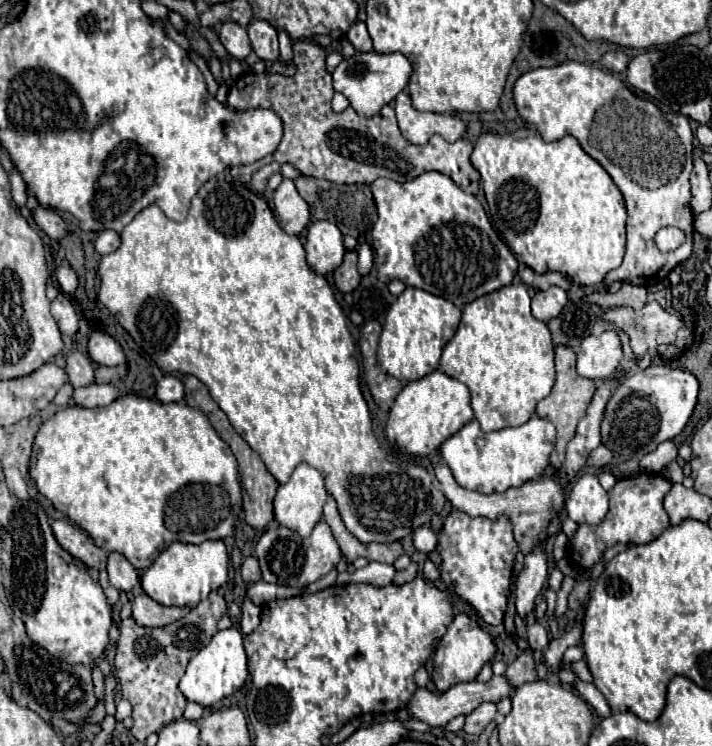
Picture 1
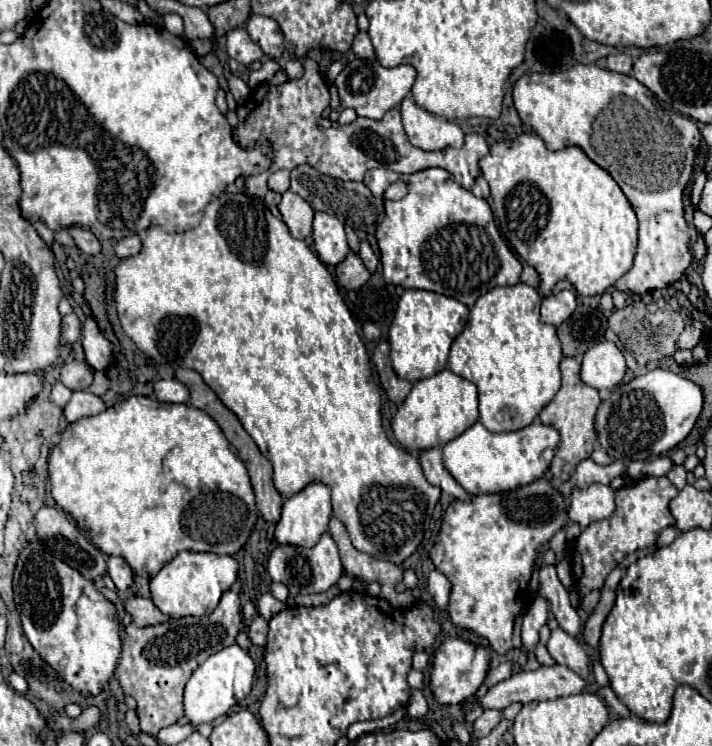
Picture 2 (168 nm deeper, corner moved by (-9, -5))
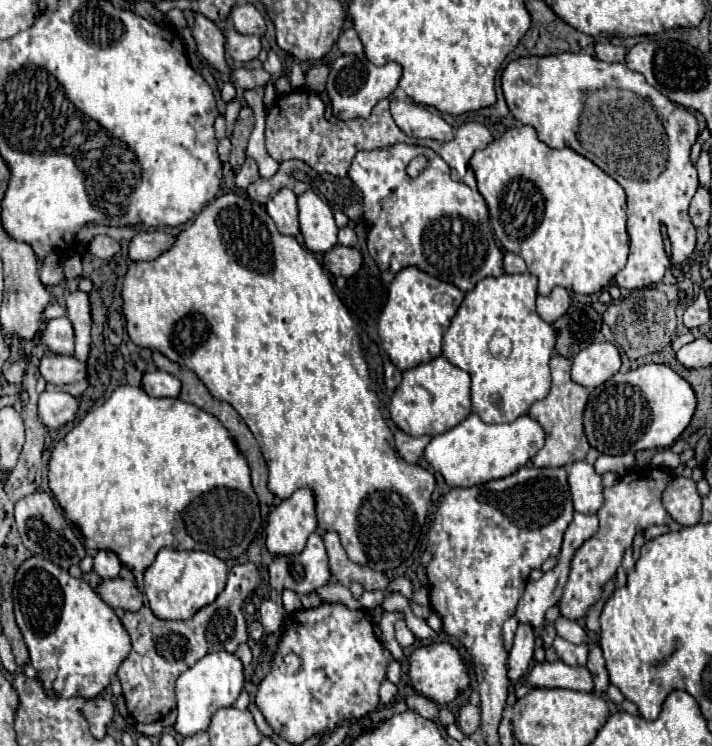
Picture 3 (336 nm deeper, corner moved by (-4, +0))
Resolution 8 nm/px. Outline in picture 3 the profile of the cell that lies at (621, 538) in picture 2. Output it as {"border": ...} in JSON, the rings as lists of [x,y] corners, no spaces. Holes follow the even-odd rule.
{"border":[[[636,469],[624,475],[614,487],[604,489],[604,503],[598,509],[598,519],[600,519],[600,529],[598,533],[588,539],[574,555],[572,559],[572,569],[568,583],[564,587],[564,595],[558,601],[560,615],[578,621],[586,617],[586,611],[600,599],[602,587],[614,577],[624,551],[632,545],[632,539],[638,531],[644,531],[650,525],[666,525],[670,521],[668,513],[662,507],[660,495],[664,487],[672,481],[670,471],[662,469]]]}

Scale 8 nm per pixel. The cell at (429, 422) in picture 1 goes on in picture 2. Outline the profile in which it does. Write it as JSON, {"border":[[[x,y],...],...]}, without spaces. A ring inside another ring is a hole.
{"border":[[[445,368],[439,374],[413,384],[409,396],[393,416],[391,428],[397,442],[403,448],[429,450],[435,446],[445,446],[453,438],[461,436],[467,428],[471,428],[477,420],[479,420],[479,410],[477,410],[475,384]]]}

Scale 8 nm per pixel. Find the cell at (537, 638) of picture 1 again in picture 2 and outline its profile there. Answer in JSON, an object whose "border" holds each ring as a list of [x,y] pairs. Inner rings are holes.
{"border":[[[561,628],[551,630],[551,638],[547,642],[549,654],[555,658],[557,664],[563,664],[571,670],[575,670],[581,676],[589,674],[589,662],[587,662],[587,652],[581,642],[577,642],[573,636],[563,632]]]}

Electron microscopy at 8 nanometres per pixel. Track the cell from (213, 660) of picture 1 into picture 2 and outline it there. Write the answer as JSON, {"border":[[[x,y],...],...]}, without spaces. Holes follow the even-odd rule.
{"border":[[[231,644],[211,654],[203,664],[197,666],[197,670],[193,672],[193,676],[185,686],[185,716],[191,720],[193,726],[213,722],[225,716],[239,700],[243,700],[251,692],[253,680],[255,680],[255,662],[245,648]]]}

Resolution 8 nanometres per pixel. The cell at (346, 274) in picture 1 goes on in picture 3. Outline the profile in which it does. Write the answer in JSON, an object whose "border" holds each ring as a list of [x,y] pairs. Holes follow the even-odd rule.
{"border":[[[334,245],[330,251],[324,253],[324,267],[334,275],[342,277],[352,277],[360,265],[362,265],[362,255],[354,247],[344,247],[344,245]]]}

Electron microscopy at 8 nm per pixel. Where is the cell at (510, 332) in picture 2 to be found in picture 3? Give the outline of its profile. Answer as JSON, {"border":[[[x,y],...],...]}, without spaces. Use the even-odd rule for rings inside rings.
{"border":[[[530,273],[482,279],[472,291],[466,293],[458,313],[452,319],[452,329],[444,333],[442,355],[471,378],[471,402],[474,413],[480,415],[486,423],[510,423],[520,415],[528,413],[534,401],[540,401],[550,391],[550,371],[548,361],[554,351],[556,333],[552,325],[542,321],[536,313],[536,277]]]}

